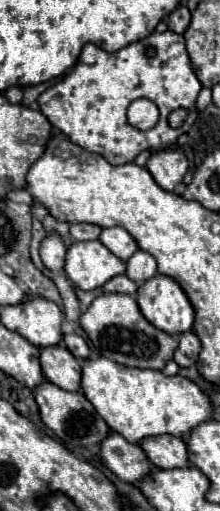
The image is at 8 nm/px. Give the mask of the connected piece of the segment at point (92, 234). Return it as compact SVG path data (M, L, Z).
M72 224L70 226L70 234L74 240L80 242L88 242L88 240L96 240L100 236L102 228L96 224Z

